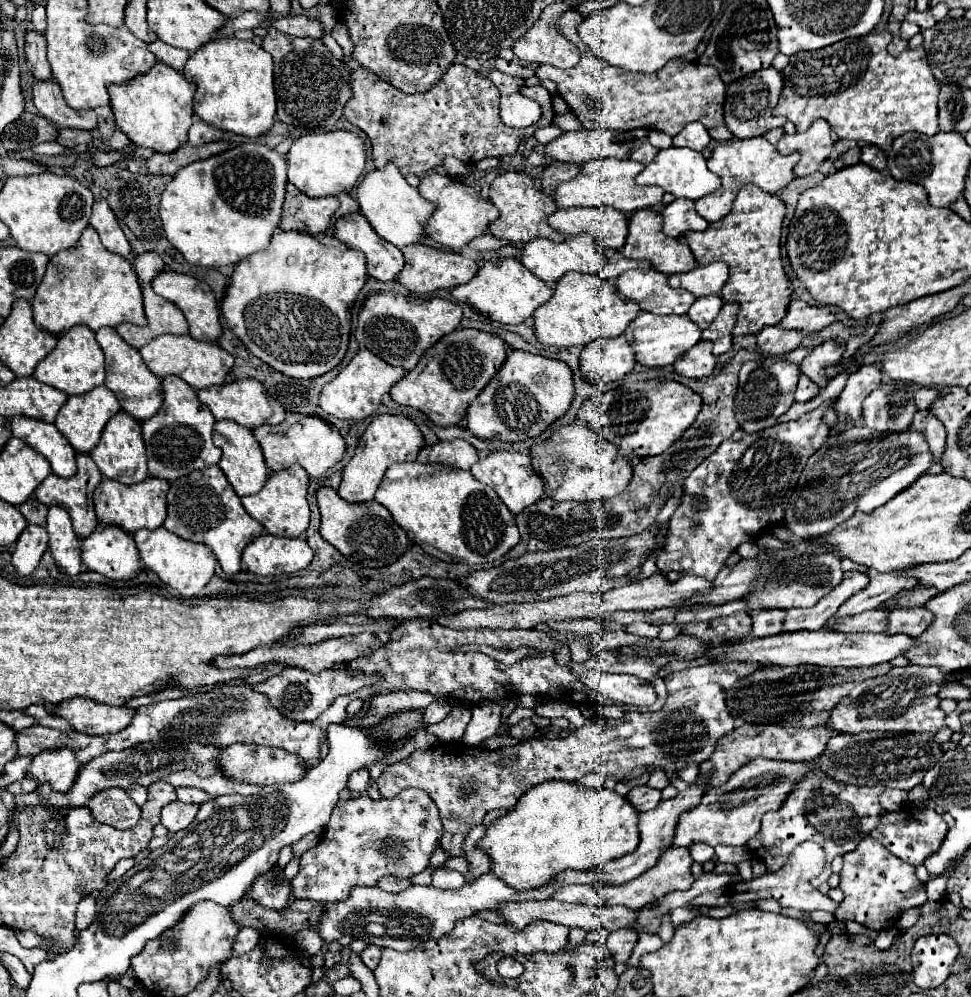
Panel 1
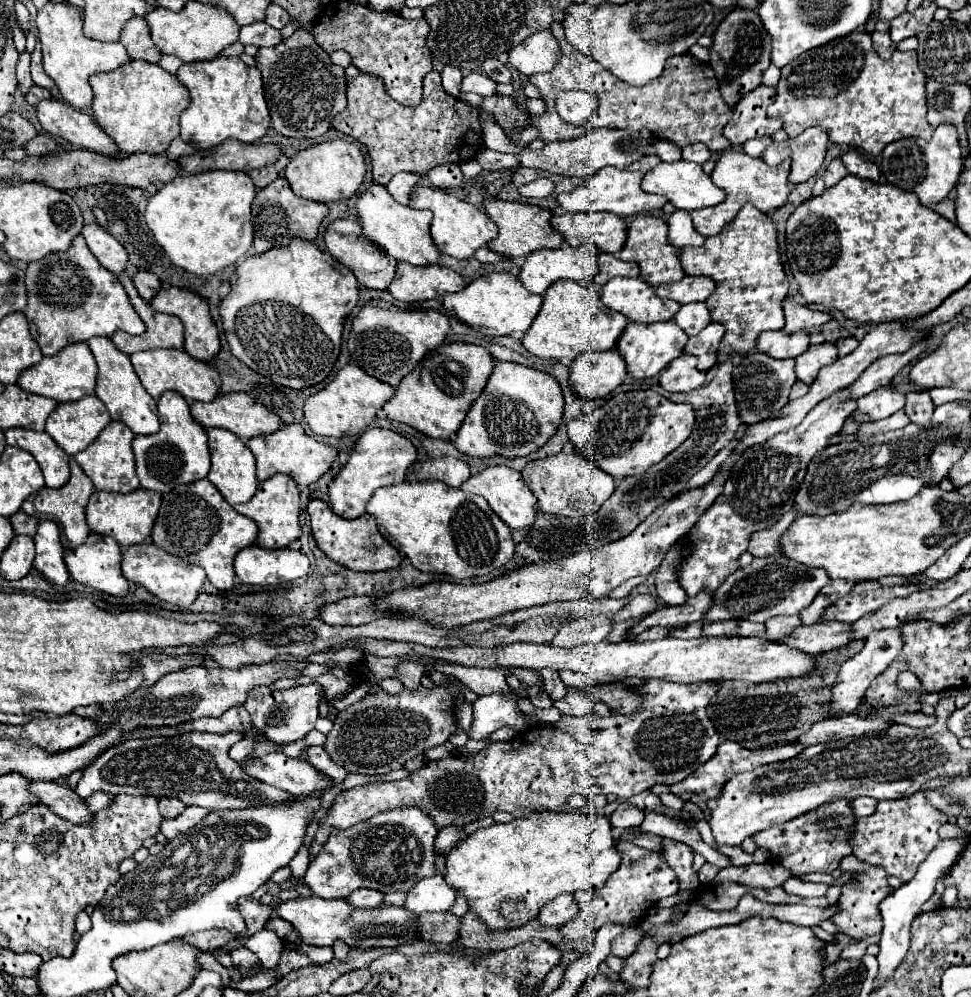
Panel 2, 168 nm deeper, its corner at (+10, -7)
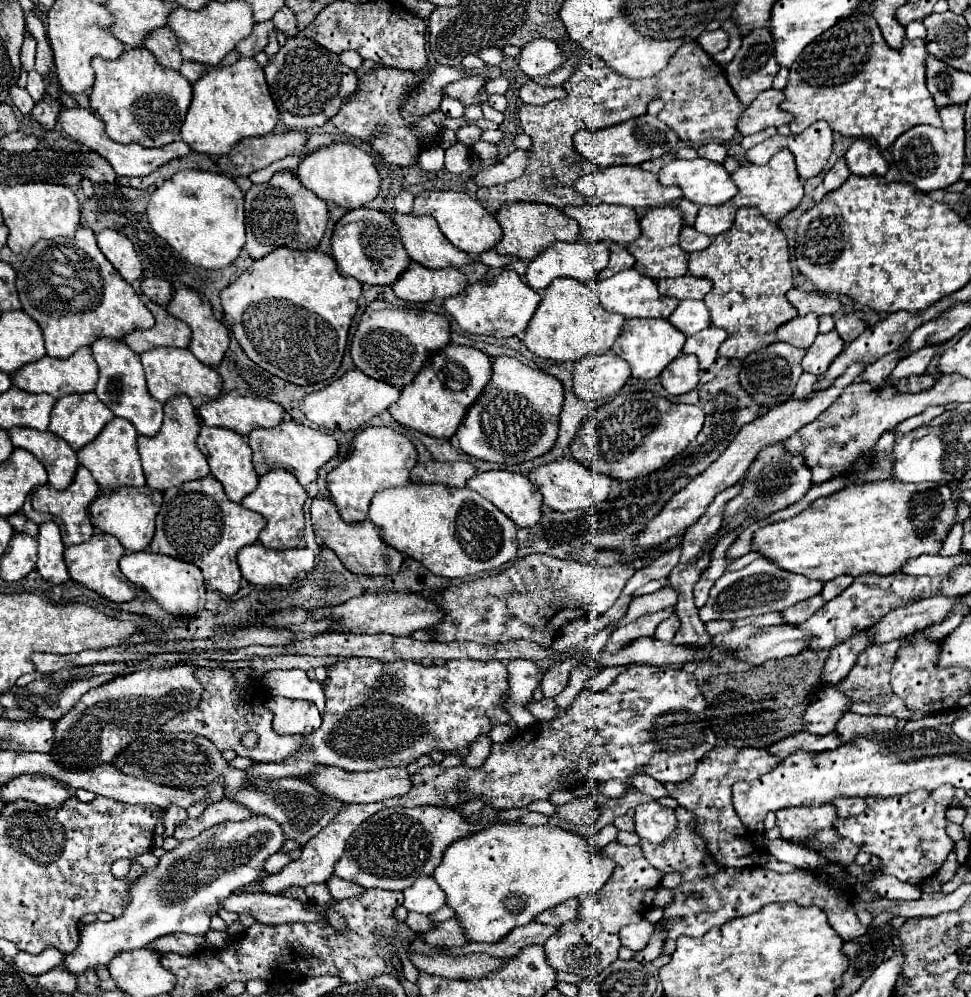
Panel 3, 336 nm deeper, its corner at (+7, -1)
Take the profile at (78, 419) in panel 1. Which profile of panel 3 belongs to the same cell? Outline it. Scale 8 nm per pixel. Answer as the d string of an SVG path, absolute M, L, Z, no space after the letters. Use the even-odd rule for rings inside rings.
M74 393L56 401L48 431L68 441L74 451L80 451L84 445L96 439L112 417L112 411L104 407L94 393Z

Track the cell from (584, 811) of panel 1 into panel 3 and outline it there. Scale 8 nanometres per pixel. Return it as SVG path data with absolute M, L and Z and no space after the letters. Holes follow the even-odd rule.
M492 823L488 829L454 841L444 851L442 863L434 871L434 879L446 893L448 907L452 907L456 911L456 917L460 917L460 923L464 923L464 933L468 935L468 939L478 943L494 943L514 927L534 921L534 917L544 909L556 907L558 903L580 897L584 893L600 891L612 871L614 861L604 853L596 855L590 849L588 839L578 833L554 825L532 827L524 823Z

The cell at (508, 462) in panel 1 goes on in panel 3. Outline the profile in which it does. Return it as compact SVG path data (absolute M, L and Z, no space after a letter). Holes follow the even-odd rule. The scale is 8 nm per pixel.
M504 469L484 471L468 479L466 485L494 503L518 527L532 527L540 521L542 497L536 493L536 487L530 483L530 479L522 473Z

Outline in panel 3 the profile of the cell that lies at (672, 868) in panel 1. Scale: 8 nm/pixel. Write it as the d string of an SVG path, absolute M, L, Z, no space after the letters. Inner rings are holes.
M618 841L608 843L602 853L614 857L616 861L616 869L612 873L612 877L604 883L604 887L596 893L588 893L588 895L580 895L578 897L578 915L574 921L564 923L558 933L554 933L546 943L546 957L548 963L556 969L556 971L570 971L576 973L580 977L592 977L596 973L600 973L604 967L608 967L612 961L618 959L618 949L620 949L620 939L618 939L618 931L624 925L630 923L640 923L642 915L648 907L652 907L652 899L660 887L660 881L664 877L662 871L654 869L640 845L636 847L626 847ZM588 945L592 945L594 957L590 959Z

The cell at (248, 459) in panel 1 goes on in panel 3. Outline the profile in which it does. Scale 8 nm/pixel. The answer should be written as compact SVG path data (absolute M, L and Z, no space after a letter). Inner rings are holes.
M202 425L202 431L198 435L198 447L208 459L210 473L222 483L230 501L240 503L242 497L246 497L248 493L252 493L258 487L258 475L252 465L252 449L244 441L242 435L238 435L236 431L230 431L230 429L222 429L222 427Z

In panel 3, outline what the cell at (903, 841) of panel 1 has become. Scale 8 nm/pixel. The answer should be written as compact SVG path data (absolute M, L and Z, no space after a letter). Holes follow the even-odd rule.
M938 787L934 791L914 791L902 797L892 797L892 799L866 799L868 809L856 817L846 817L836 821L836 829L844 839L850 839L854 845L860 847L860 851L866 851L870 855L880 857L882 861L882 873L894 875L904 883L920 885L924 879L932 877L948 853L954 849L954 841L946 835L946 811L954 801L954 787Z

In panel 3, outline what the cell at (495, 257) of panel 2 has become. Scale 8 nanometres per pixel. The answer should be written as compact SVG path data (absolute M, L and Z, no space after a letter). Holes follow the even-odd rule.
M490 249L490 251L484 251L484 253L480 255L480 261L486 263L486 265L490 265L490 267L508 267L508 265L514 261L514 257L510 257L510 255L500 255L500 253L496 253L494 249Z

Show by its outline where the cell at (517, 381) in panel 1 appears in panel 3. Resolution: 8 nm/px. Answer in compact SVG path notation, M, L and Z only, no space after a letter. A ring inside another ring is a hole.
M496 357L492 379L470 407L456 431L458 447L484 461L516 465L544 455L558 437L560 411L564 401L562 383L540 369L532 369L514 357Z

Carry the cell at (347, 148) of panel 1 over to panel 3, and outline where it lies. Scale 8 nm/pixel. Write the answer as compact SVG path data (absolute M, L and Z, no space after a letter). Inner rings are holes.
M332 143L314 153L308 153L300 161L296 175L300 183L306 189L314 191L320 199L332 201L344 209L356 209L366 205L378 195L378 189L380 189L380 177L372 157L352 143Z

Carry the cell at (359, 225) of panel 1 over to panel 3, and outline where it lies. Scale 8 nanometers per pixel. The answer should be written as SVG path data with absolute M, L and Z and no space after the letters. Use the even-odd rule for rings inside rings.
M368 207L348 211L334 227L332 233L332 257L342 275L354 277L368 285L390 285L408 267L410 257L400 243L396 225L382 213Z

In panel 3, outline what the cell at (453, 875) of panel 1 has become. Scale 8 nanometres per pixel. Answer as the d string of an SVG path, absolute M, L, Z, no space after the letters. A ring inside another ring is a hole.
M420 877L404 891L404 907L416 913L434 913L446 905L446 895L434 877Z

